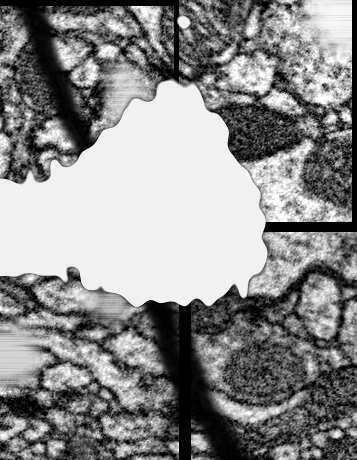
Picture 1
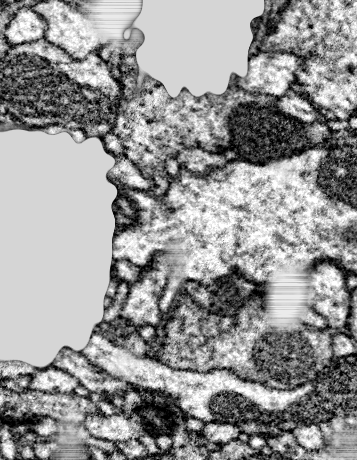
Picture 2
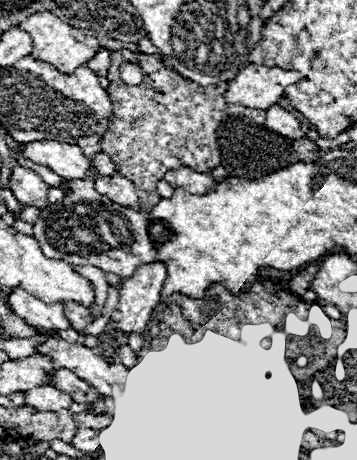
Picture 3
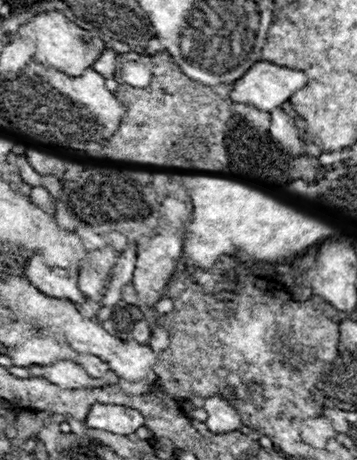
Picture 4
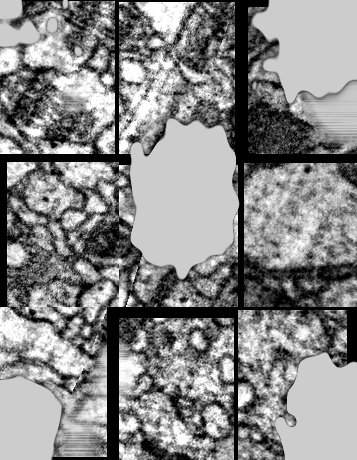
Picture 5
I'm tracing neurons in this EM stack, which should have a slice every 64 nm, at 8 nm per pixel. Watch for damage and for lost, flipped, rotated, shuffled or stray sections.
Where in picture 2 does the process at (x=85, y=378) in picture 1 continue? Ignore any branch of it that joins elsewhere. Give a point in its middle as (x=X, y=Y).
(x=52, y=381)

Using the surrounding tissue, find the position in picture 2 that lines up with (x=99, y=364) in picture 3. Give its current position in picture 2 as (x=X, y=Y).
(x=110, y=350)

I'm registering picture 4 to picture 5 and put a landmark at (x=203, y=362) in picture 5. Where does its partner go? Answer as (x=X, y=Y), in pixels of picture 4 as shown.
(x=205, y=353)

